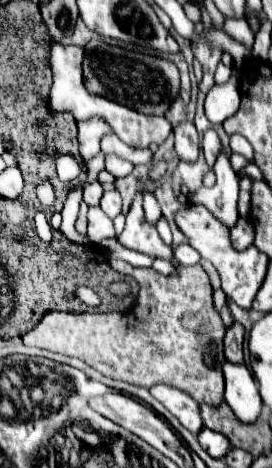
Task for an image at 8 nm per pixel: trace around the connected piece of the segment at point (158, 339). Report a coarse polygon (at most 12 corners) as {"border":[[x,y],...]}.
{"border":[[202,265],[126,313],[48,311],[24,345],[220,405],[226,325]]}

